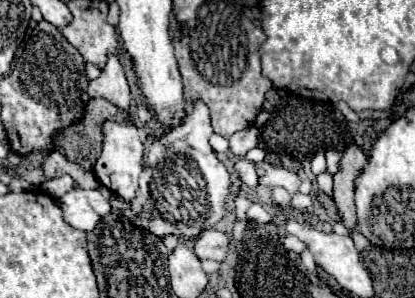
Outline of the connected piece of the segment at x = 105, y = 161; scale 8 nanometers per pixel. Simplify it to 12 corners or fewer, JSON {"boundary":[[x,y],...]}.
{"boundary":[[107,121],[93,173],[129,201],[149,129]]}

